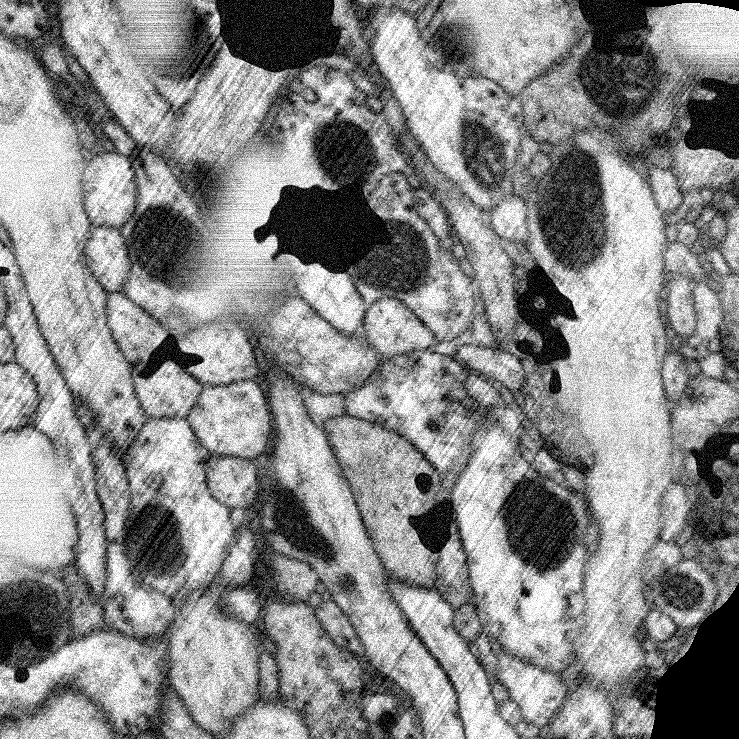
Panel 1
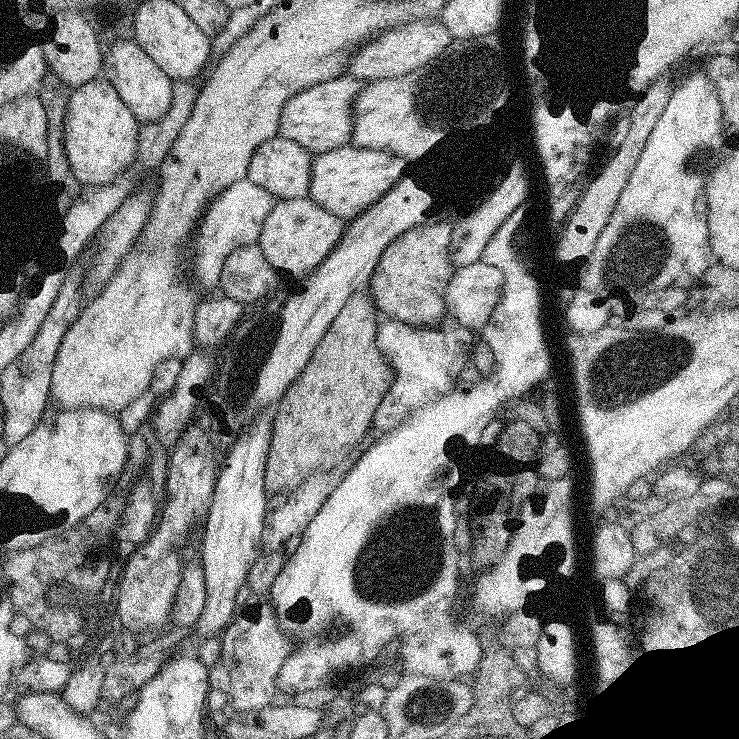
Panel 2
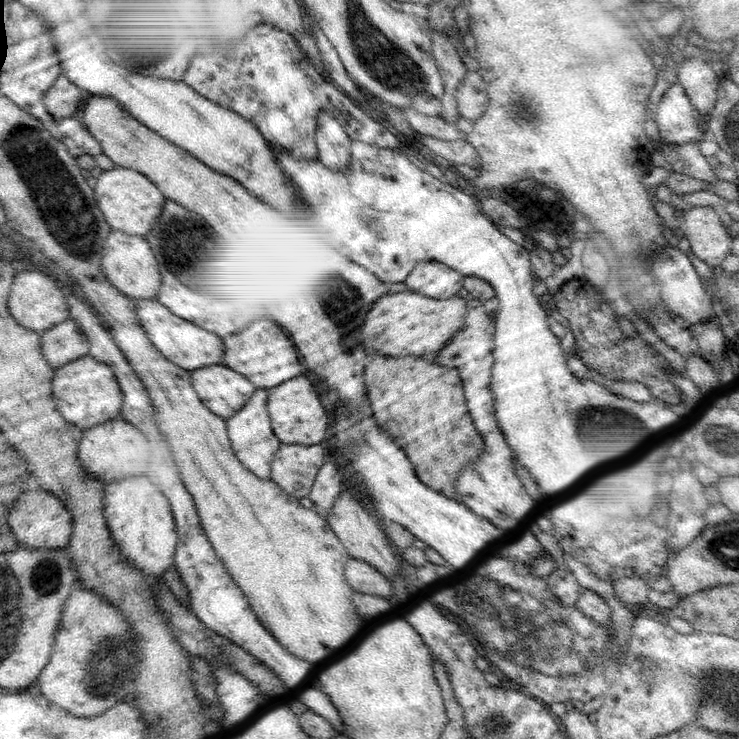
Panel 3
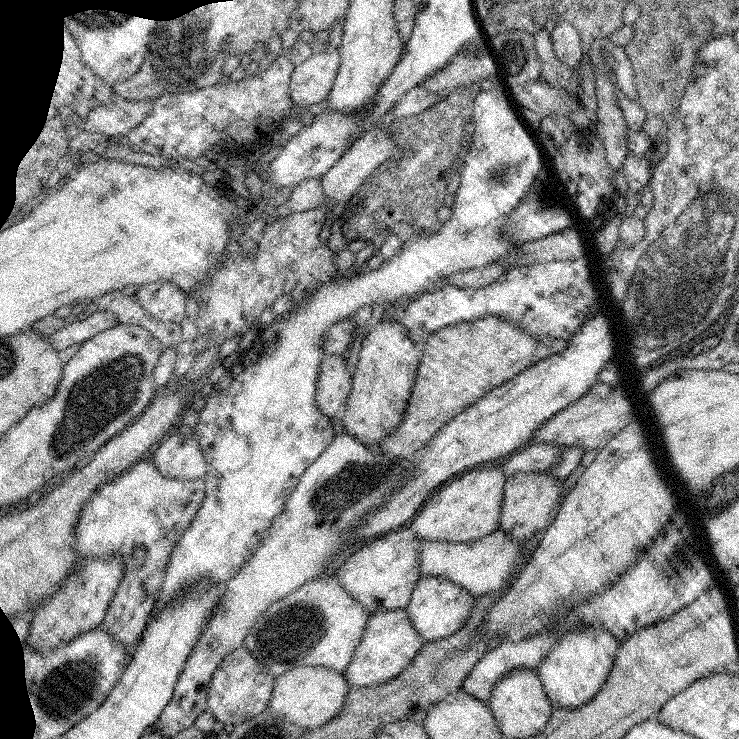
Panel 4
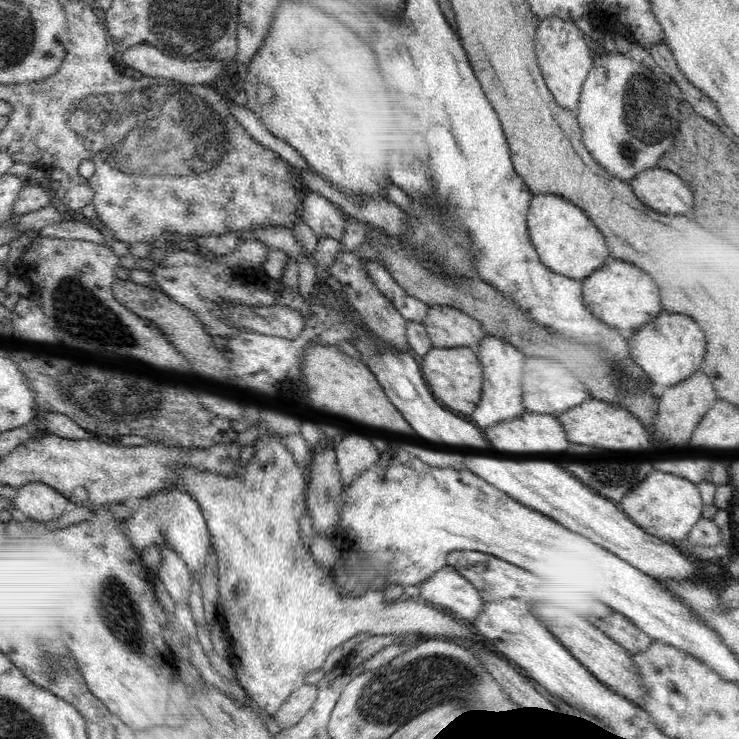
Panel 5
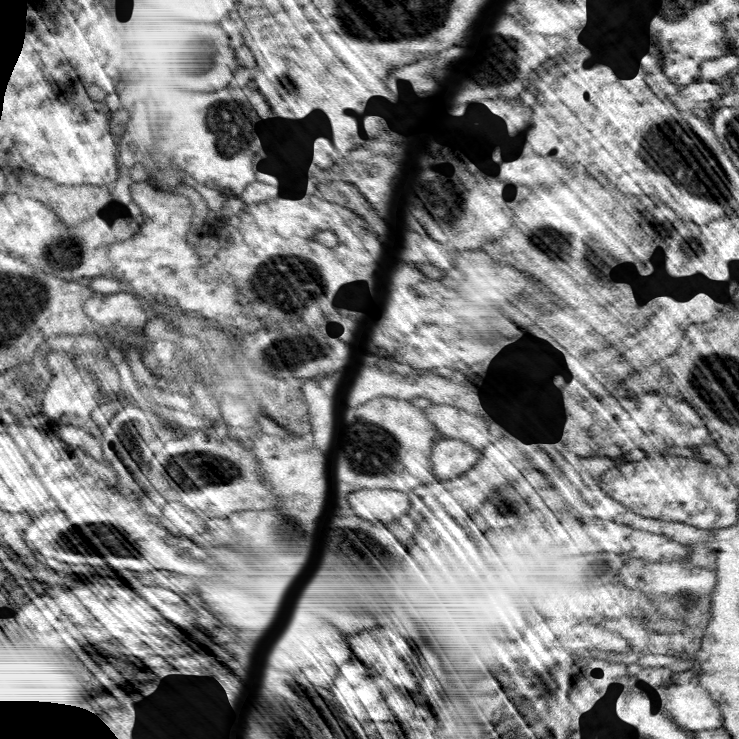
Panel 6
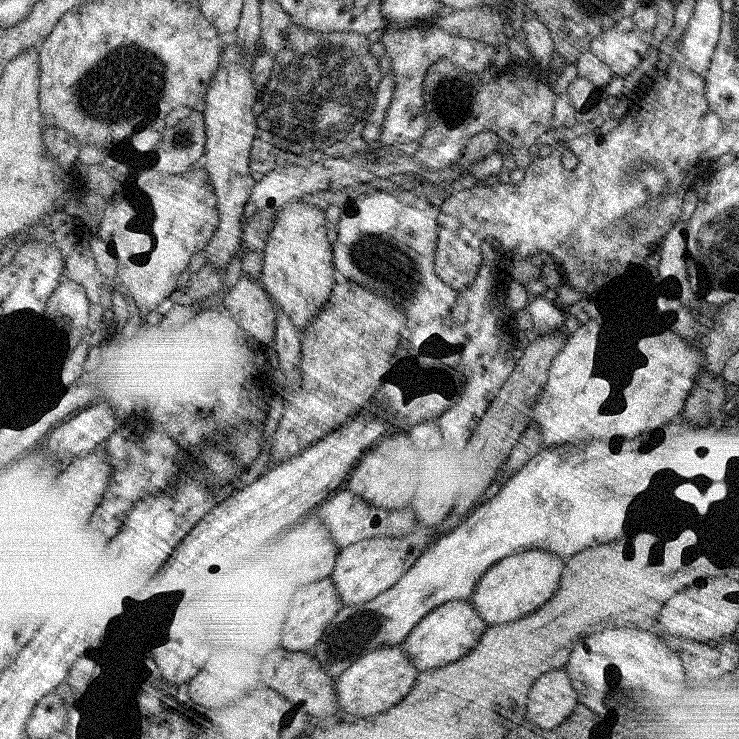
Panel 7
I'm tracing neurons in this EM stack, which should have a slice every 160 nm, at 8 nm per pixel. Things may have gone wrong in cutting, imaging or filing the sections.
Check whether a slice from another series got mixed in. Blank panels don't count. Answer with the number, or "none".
6

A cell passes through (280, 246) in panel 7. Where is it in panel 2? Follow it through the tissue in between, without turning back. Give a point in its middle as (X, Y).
(408, 279)

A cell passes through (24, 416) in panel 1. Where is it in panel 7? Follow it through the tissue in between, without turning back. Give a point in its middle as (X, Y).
(377, 680)

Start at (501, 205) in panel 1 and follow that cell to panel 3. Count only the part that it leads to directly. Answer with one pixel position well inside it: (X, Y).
(445, 130)

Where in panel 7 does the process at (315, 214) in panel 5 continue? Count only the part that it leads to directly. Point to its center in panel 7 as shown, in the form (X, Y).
(546, 315)

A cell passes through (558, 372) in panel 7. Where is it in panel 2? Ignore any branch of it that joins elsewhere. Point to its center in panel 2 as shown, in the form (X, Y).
(59, 475)

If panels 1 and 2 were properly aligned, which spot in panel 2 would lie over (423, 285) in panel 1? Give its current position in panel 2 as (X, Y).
(531, 296)

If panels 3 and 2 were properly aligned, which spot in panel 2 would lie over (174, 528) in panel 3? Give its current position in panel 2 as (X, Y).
(131, 175)

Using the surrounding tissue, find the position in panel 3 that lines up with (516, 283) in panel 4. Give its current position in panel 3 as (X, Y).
(493, 445)

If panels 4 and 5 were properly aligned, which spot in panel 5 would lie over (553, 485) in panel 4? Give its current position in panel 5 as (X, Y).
(425, 297)

